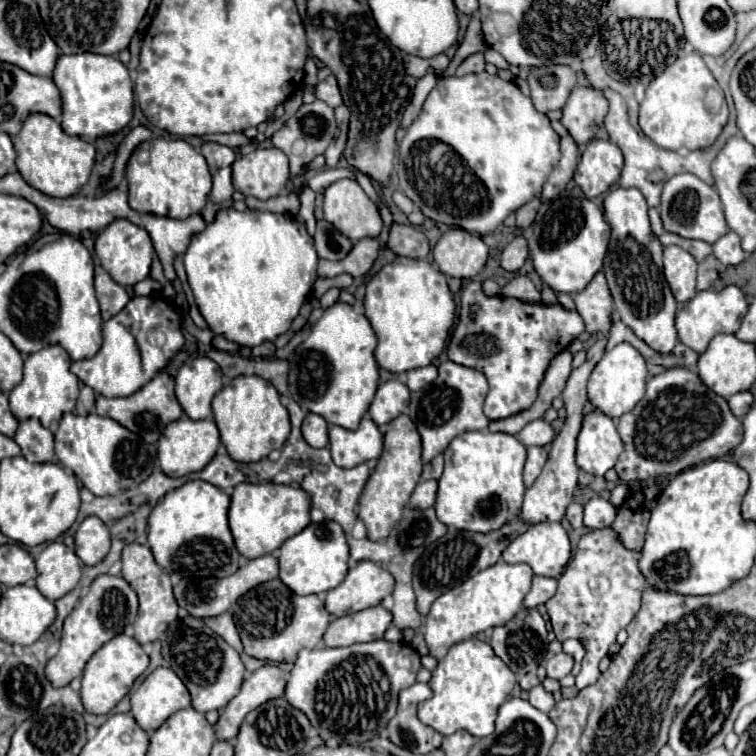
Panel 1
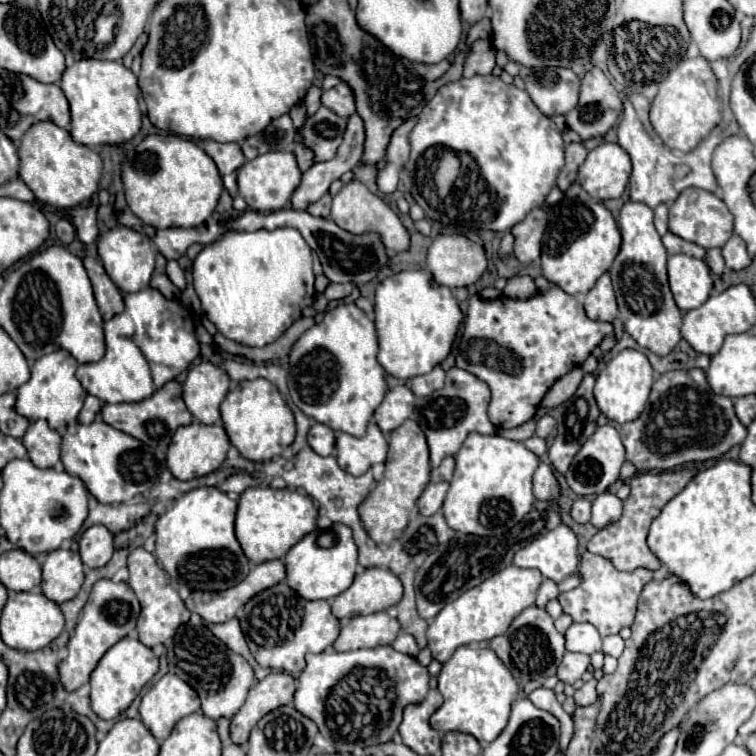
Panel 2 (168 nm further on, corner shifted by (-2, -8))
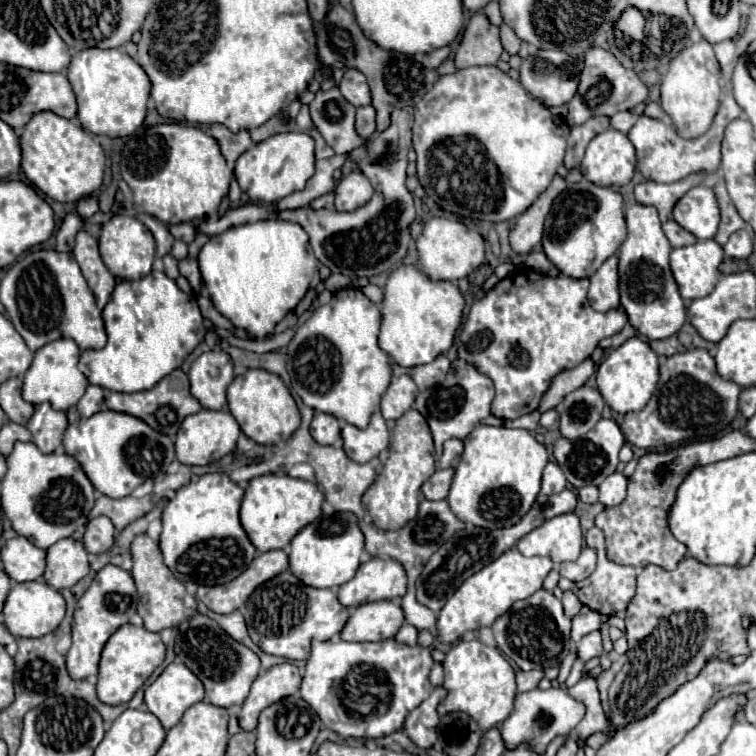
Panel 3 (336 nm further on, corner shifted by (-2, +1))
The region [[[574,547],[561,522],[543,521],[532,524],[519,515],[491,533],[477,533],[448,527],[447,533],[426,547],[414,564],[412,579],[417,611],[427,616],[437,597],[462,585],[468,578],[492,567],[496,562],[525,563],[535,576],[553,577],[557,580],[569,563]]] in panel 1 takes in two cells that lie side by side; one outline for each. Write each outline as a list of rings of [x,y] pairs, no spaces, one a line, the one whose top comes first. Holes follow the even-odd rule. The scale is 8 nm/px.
[[[521,515],[491,533],[477,533],[448,527],[447,533],[426,547],[422,556],[414,564],[412,583],[418,613],[427,616],[437,597],[501,561],[502,552],[530,527],[533,527],[533,524],[525,521]]]
[[[543,521],[533,524],[528,531],[516,537],[501,555],[501,561],[511,564],[525,563],[531,567],[535,576],[553,577],[557,580],[569,563],[574,547],[569,534],[561,522]]]

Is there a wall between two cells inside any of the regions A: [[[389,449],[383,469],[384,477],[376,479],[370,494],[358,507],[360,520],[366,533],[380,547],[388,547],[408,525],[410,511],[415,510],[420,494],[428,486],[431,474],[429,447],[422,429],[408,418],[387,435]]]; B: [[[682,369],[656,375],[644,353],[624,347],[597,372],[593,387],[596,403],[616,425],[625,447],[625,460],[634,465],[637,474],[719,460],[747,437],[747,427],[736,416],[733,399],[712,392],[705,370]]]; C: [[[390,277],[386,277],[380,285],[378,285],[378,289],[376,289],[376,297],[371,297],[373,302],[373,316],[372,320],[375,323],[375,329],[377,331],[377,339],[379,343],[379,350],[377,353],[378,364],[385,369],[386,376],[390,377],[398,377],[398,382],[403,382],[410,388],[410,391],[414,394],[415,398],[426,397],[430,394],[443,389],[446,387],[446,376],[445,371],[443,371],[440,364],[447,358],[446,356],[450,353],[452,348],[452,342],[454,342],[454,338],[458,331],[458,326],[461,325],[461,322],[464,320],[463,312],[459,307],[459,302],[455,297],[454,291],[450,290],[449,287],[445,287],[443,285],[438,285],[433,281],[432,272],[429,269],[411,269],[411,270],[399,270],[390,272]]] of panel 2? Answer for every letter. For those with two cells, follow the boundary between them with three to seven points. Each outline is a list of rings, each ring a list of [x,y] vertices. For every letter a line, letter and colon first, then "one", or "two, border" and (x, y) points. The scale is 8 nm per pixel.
A: one
B: two, border (656, 375), (641, 413), (633, 420), (616, 425)
C: two, border (439, 366), (436, 365), (428, 372), (402, 381)

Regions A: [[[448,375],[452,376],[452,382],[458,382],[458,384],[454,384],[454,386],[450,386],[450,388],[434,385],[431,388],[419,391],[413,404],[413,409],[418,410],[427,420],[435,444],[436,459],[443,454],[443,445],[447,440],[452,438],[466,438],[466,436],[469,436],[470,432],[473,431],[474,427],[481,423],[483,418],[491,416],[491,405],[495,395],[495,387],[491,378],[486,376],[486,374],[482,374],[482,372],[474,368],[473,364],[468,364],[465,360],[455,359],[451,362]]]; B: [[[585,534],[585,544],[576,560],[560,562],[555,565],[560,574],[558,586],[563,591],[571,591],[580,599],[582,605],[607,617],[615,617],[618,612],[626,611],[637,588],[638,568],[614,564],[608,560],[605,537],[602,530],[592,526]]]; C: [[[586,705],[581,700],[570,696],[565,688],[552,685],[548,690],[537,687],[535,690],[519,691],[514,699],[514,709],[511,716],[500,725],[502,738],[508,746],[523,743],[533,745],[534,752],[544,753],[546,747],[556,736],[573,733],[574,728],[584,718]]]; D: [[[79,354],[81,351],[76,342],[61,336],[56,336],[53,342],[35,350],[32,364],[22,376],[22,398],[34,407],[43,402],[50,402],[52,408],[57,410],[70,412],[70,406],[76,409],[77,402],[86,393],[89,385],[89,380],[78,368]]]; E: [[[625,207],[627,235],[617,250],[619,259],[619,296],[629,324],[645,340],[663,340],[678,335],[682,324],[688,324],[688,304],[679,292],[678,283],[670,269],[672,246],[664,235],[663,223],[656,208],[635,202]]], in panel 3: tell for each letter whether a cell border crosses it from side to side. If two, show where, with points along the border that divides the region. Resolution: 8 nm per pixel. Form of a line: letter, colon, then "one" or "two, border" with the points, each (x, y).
A: one
B: two, border (587, 546), (592, 547), (596, 552), (595, 568), (586, 577), (577, 582), (562, 578)
C: one
D: one
E: one

